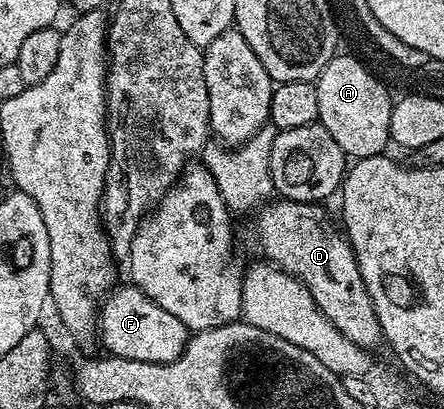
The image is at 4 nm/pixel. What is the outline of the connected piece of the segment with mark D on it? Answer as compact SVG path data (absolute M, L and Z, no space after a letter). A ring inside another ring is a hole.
M272 201L262 211L263 219L259 222L262 257L305 283L317 308L342 334L364 350L374 351L374 346L384 341L384 335L373 300L361 278L351 242L336 223L335 227L327 219L323 209L313 202Z

